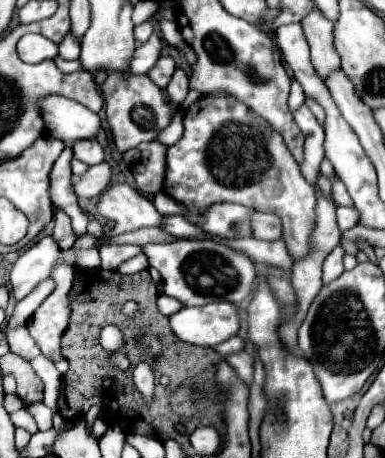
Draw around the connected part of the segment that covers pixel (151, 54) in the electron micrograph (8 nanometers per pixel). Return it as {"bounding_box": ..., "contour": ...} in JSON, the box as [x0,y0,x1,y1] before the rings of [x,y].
{"bounding_box":[129,33,161,75],"contour":[[[153,33],[153,37],[145,45],[135,49],[133,59],[129,63],[131,71],[145,75],[155,65],[155,61],[159,59],[159,53],[161,53],[161,39],[159,39],[157,33]]]}

